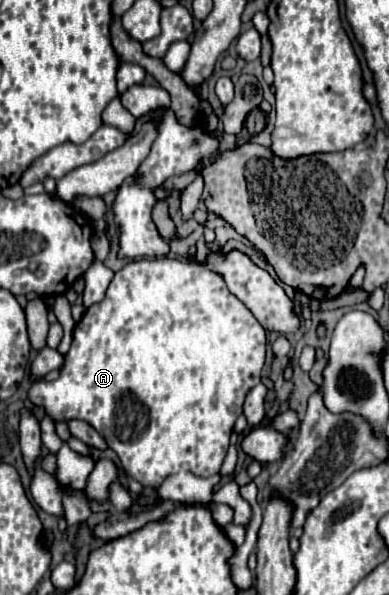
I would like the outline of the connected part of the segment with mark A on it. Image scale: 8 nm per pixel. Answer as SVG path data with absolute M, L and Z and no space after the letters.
M154 258L154 260L134 260L128 262L122 270L114 274L114 280L108 286L106 298L86 310L82 320L74 328L72 346L66 354L60 378L54 382L32 382L28 388L28 398L34 406L40 406L54 422L68 422L68 420L84 420L90 426L94 426L102 438L108 442L108 446L116 452L120 466L126 470L126 474L134 480L138 480L142 486L158 488L164 478L178 470L190 470L194 476L212 476L220 472L220 466L224 462L230 434L234 428L236 418L242 414L242 404L252 386L260 382L260 372L264 368L266 360L266 330L260 326L260 322L254 318L254 314L228 290L224 278L200 264L184 264L174 258Z

